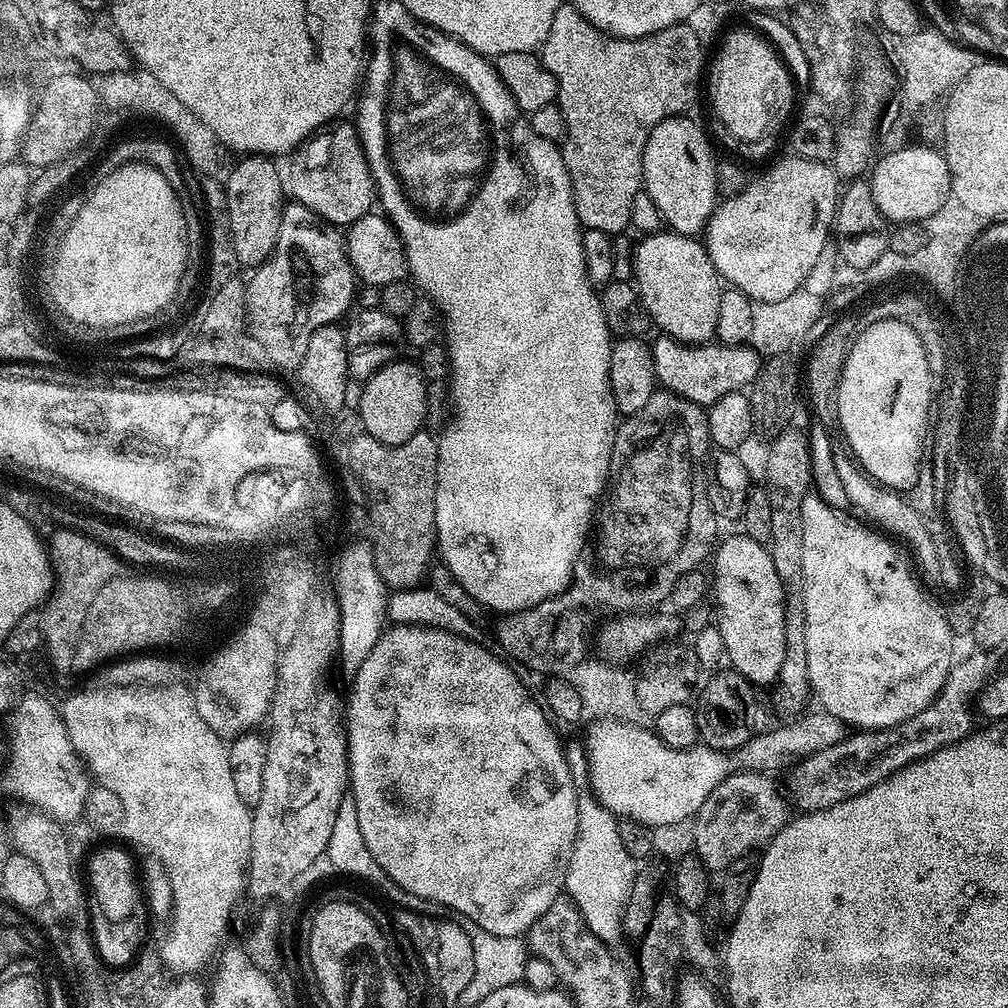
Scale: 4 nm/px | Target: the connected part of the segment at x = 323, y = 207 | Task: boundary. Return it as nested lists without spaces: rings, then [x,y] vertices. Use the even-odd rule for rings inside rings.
[[[340,118],[325,124],[291,153],[289,160],[292,161],[288,164],[288,172],[286,168],[287,195],[297,204],[323,213],[327,225],[347,226],[373,211],[376,183],[368,169],[355,123],[348,121],[347,124]]]

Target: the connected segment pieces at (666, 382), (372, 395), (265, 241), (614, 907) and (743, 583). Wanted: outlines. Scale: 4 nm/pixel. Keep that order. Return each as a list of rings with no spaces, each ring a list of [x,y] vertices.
[[[657,335],[656,344],[651,345],[652,361],[656,379],[667,391],[677,392],[690,402],[710,406],[718,398],[726,398],[731,392],[745,391],[756,381],[762,366],[748,362],[748,344],[681,344],[671,336]]]
[[[397,358],[382,366],[382,370],[363,381],[358,398],[364,401],[365,421],[375,436],[380,436],[378,442],[398,446],[422,431],[425,427],[424,419],[428,416],[427,386],[429,387],[419,363],[407,364],[404,358]]]
[[[248,156],[234,163],[234,175],[228,194],[228,209],[233,213],[236,229],[236,249],[241,260],[255,263],[263,259],[268,248],[276,247],[280,237],[280,215],[284,212],[286,192],[282,187],[282,172],[267,156]]]
[[[576,742],[569,743],[566,748],[570,774],[577,791],[576,801],[578,802],[578,830],[574,838],[574,846],[568,863],[568,873],[564,875],[564,892],[573,904],[579,908],[584,916],[588,928],[599,938],[607,948],[619,949],[619,944],[626,940],[624,933],[624,911],[626,902],[630,902],[630,890],[634,890],[638,861],[626,854],[626,845],[618,835],[620,820],[610,810],[606,810],[592,795],[588,788],[588,761],[581,745]]]
[[[743,534],[728,536],[723,540],[724,537],[714,548],[710,580],[714,585],[714,607],[721,612],[720,632],[724,643],[724,655],[727,663],[732,663],[729,665],[742,673],[753,686],[770,686],[775,683],[780,673],[786,652],[784,584],[778,578],[778,570],[774,570],[772,555],[768,553],[765,545],[754,542],[754,538]]]

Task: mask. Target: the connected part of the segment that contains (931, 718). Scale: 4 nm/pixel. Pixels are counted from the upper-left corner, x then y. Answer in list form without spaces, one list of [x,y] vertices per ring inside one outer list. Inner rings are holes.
[[[956,672],[952,680],[946,678],[932,704],[920,713],[914,714],[908,721],[876,731],[853,731],[845,736],[842,742],[830,746],[830,750],[822,750],[801,760],[790,772],[792,775],[790,794],[795,807],[797,804],[801,813],[817,812],[838,802],[846,802],[846,798],[854,798],[870,790],[875,784],[887,780],[907,764],[913,764],[916,760],[945,748],[947,744],[961,740],[974,728],[972,716],[964,707],[967,704],[969,706],[970,701],[985,683],[980,679],[980,672],[976,672],[972,680],[968,680],[968,672]]]

